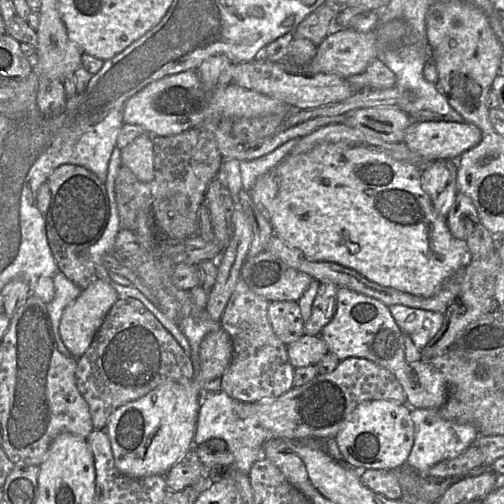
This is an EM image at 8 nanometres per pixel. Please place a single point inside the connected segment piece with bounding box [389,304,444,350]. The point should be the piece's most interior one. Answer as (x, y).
(421, 325)

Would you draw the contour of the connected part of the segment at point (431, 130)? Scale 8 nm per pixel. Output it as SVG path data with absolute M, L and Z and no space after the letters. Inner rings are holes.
M423 121L407 128L403 143L426 161L434 162L457 160L481 138L481 130L470 123Z

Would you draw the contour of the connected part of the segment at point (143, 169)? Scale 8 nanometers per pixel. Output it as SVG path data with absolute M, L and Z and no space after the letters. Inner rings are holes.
M143 134L121 150L122 166L129 168L135 177L147 183L154 179L152 136Z

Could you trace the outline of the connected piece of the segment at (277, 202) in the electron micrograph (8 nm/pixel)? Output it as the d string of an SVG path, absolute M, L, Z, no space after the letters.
M323 143L307 152L287 156L273 171L278 184L278 193L273 203L272 215L270 216L274 235L277 235L289 246L300 251L311 261L336 263L358 272L369 281L380 286L390 287L412 295L430 297L440 289L449 277L462 270L472 260L466 241L453 237L447 227L446 218L441 217L434 210L429 196L421 187L422 170L418 167L399 162L385 153L364 147Z

